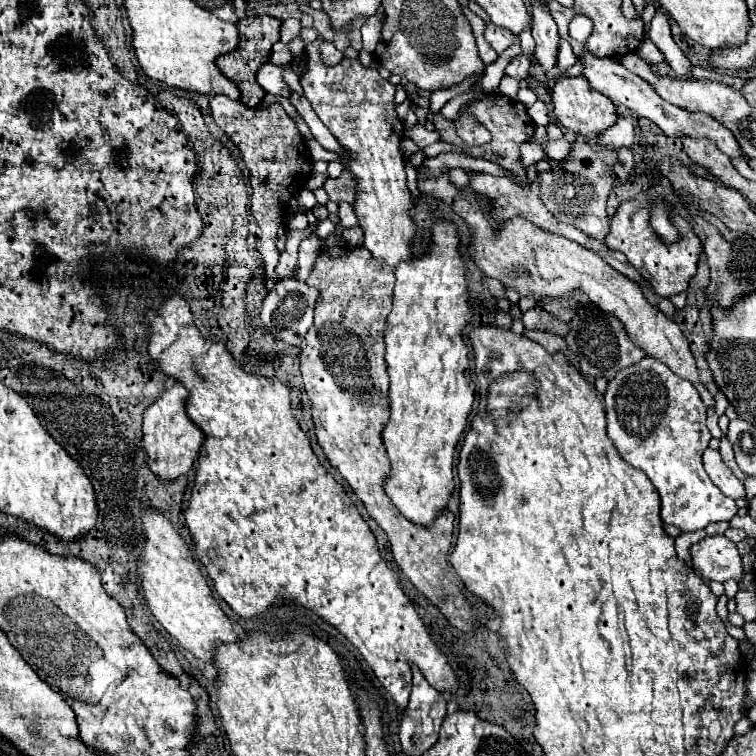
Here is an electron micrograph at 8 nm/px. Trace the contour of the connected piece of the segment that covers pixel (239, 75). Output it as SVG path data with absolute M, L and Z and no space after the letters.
M246 17L238 23L238 29L240 29L240 45L236 51L232 53L226 53L222 57L218 57L218 69L230 79L236 83L236 87L240 89L242 97L240 101L246 105L246 107L258 107L264 99L264 89L256 83L256 73L258 69L262 67L262 63L266 63L270 59L270 51L272 51L272 45L280 39L280 25L282 21L276 19L276 17Z

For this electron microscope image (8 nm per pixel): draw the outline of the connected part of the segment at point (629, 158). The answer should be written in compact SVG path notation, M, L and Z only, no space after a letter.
M622 149L616 157L616 177L618 177L618 183L624 183L632 171L632 165L634 165L634 155L630 149Z

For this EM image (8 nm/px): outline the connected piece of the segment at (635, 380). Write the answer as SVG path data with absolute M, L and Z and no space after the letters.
M644 357L640 363L622 369L610 383L604 393L604 409L608 421L608 437L616 445L620 457L630 463L634 469L640 469L648 475L654 487L660 493L660 517L664 523L676 525L680 531L698 531L716 521L730 521L738 507L734 499L726 497L708 477L702 467L702 453L712 439L706 427L706 409L700 401L696 387L680 377L676 377L664 363Z

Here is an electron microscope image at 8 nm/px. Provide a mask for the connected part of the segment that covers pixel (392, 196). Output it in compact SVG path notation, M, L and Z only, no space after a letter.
M320 41L306 47L308 73L300 77L300 83L304 87L304 97L310 101L320 121L350 151L350 161L346 167L358 177L354 211L364 227L364 247L372 251L376 261L384 261L388 265L410 261L416 225L410 217L412 195L406 187L404 157L398 147L404 133L404 123L394 111L396 87L382 79L378 71L364 69L358 59L342 59L338 67L324 69L324 65L320 65L318 47Z

